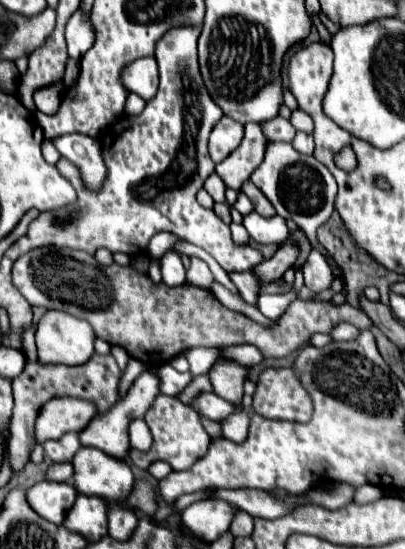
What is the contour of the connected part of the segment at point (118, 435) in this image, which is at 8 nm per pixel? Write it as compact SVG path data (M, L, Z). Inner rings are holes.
M156 370L152 372L142 372L130 386L130 390L126 392L124 398L118 398L116 404L112 408L108 408L106 412L94 416L94 420L90 420L90 424L78 434L80 438L80 444L82 446L94 446L114 458L124 458L128 448L130 448L130 442L128 442L128 424L136 418L142 418L146 414L146 408L150 408L150 404L154 402L154 396L158 396L158 386L160 386L160 380L158 380L158 374Z

